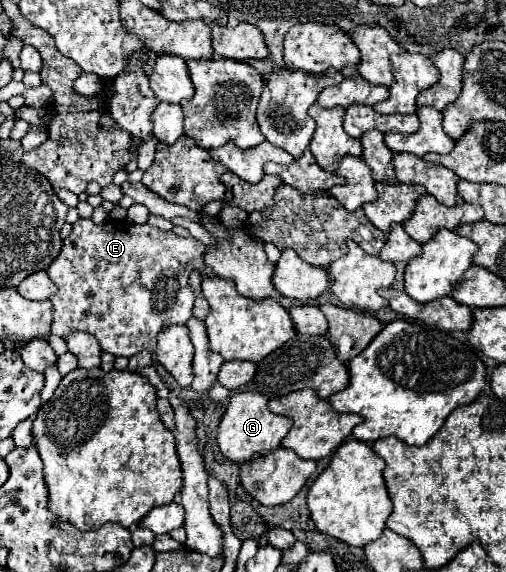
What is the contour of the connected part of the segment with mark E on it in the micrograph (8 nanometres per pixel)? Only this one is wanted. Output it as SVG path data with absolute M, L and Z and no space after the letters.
M78 219L74 225L72 225L72 231L70 235L62 241L62 249L60 249L60 255L52 261L52 265L46 269L48 277L52 279L52 283L58 287L58 291L54 295L50 295L50 303L52 303L52 333L58 335L58 337L64 337L64 335L70 335L72 331L84 331L84 333L90 333L98 339L102 351L108 351L112 355L124 355L124 357L132 357L136 355L138 351L142 349L150 349L154 351L156 347L156 337L158 333L166 327L166 325L184 325L188 321L188 317L192 317L192 307L194 307L194 293L188 285L188 275L192 269L202 269L204 267L204 245L194 239L194 237L178 237L176 233L172 231L162 231L158 227L152 227L152 225L136 225L136 223L130 223L130 221L106 221L102 225L96 225L92 219Z

